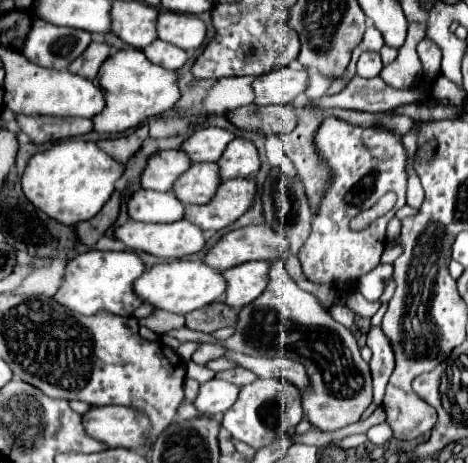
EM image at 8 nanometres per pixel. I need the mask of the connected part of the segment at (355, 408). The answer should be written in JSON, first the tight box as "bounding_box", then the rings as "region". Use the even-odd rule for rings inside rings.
{"bounding_box":[224,260,372,430],"region":[[[272,260],[266,290],[250,304],[240,308],[236,332],[224,342],[226,352],[250,356],[278,354],[304,364],[312,390],[302,396],[306,418],[318,430],[340,430],[360,420],[372,402],[372,376],[368,362],[362,360],[354,334],[330,318],[320,302],[296,286],[282,260]]]}

